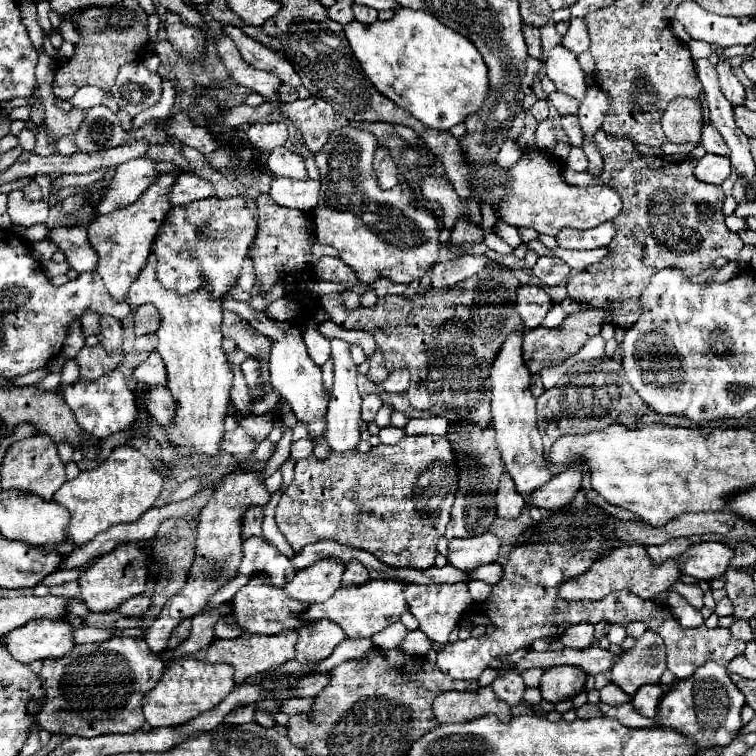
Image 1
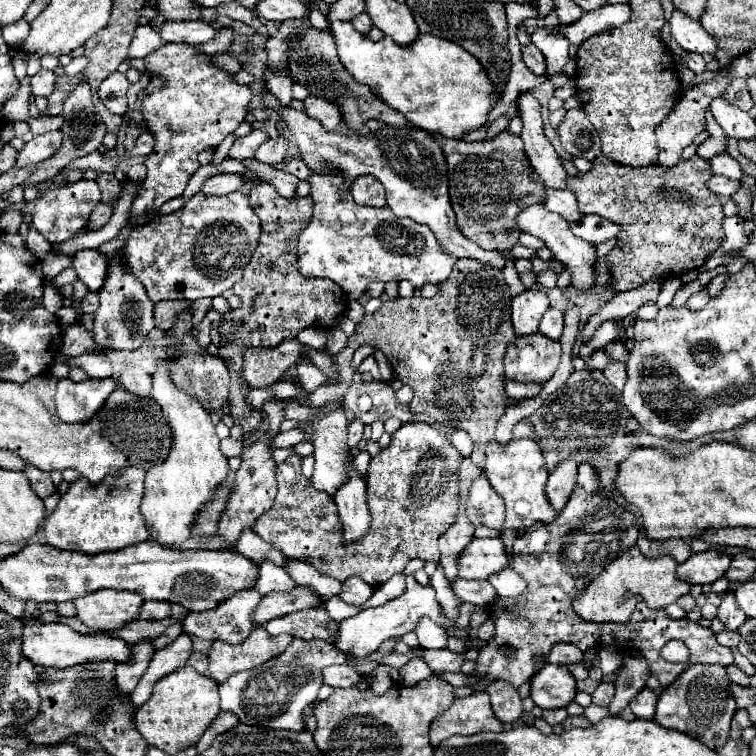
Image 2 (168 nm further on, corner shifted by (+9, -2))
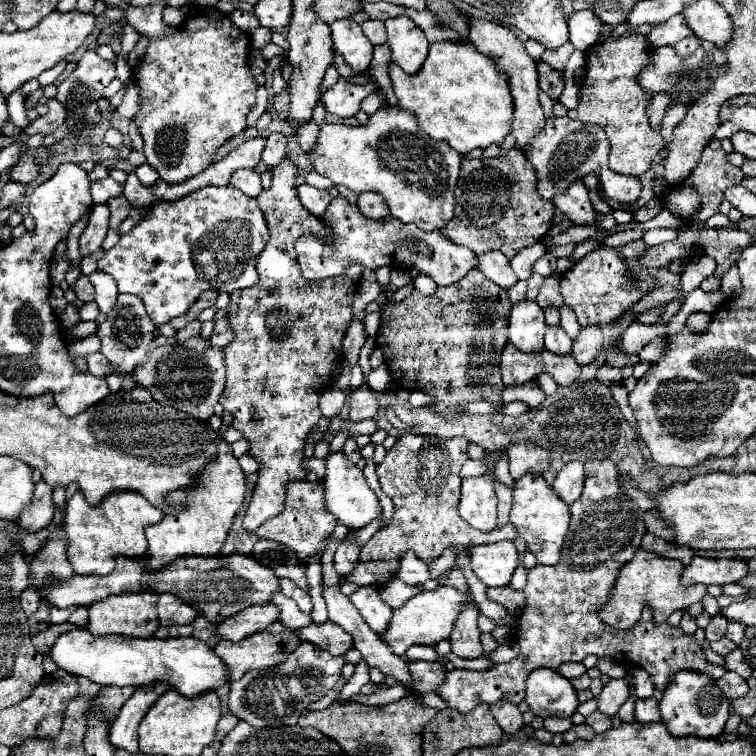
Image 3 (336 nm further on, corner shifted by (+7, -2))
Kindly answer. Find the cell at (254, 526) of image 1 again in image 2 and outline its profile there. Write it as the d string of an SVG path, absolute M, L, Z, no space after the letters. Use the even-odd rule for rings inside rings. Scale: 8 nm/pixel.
M248 530L248 532L244 532L242 536L240 536L240 540L236 542L236 550L240 552L240 554L244 554L248 560L252 560L252 562L262 562L262 560L270 560L270 562L274 562L276 566L284 566L284 562L286 562L286 556L278 550L278 548L274 548L272 544L268 544L268 542L264 542L260 536L256 536L256 532L252 532L252 530Z

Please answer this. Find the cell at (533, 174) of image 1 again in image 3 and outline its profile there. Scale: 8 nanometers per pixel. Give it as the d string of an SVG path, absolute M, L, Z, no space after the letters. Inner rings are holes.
M596 248L580 258L566 274L562 274L560 292L564 296L564 302L574 308L578 322L586 326L616 320L626 308L642 298L642 294L646 292L646 284L630 282L630 278L626 276L626 264L618 250Z

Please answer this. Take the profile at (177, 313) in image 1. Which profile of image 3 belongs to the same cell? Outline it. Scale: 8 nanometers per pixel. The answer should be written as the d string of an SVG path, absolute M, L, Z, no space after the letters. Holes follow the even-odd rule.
M216 432L218 436L218 454L214 458L210 458L206 462L206 466L194 474L192 484L188 484L186 488L182 488L180 492L170 492L168 500L178 512L174 514L164 514L164 520L152 526L146 526L146 538L148 538L148 556L150 556L150 570L158 570L162 564L172 562L176 556L186 556L186 554L194 554L194 556L218 556L222 550L222 544L226 540L226 534L232 526L232 520L236 516L236 512L242 508L244 502L244 492L246 492L246 476L242 472L242 468L238 466L236 456L232 454L230 444L222 438L220 432Z

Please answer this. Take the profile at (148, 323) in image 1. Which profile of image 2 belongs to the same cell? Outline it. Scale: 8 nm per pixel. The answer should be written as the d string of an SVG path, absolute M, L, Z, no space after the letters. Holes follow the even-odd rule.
M170 300L170 302L160 302L154 306L154 318L156 326L162 330L170 330L176 324L176 316L184 312L192 302L190 300Z

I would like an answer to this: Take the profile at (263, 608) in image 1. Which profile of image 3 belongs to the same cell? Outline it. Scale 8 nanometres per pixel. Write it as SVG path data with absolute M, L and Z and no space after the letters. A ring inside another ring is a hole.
M312 622L306 628L298 628L294 632L300 640L312 642L318 648L330 652L332 656L344 656L352 648L352 636L334 622L324 622L324 624Z

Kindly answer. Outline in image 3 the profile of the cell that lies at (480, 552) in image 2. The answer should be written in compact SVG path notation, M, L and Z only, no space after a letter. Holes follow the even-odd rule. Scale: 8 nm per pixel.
M508 540L474 546L470 550L470 566L486 586L506 586L518 566L518 552Z

